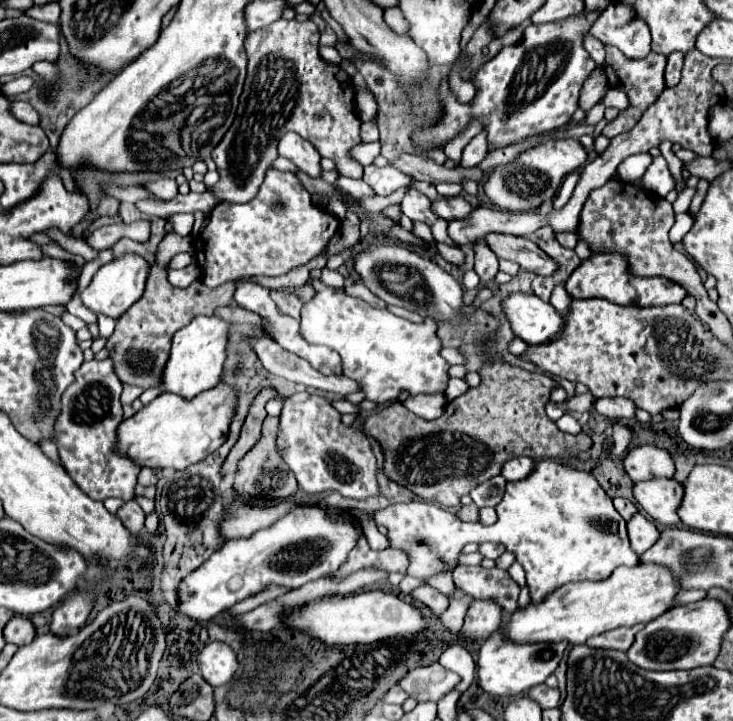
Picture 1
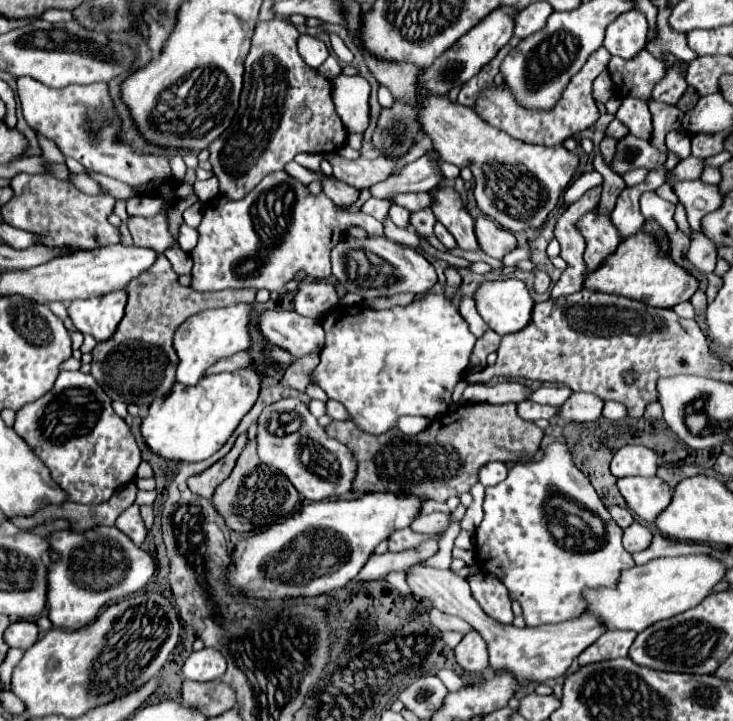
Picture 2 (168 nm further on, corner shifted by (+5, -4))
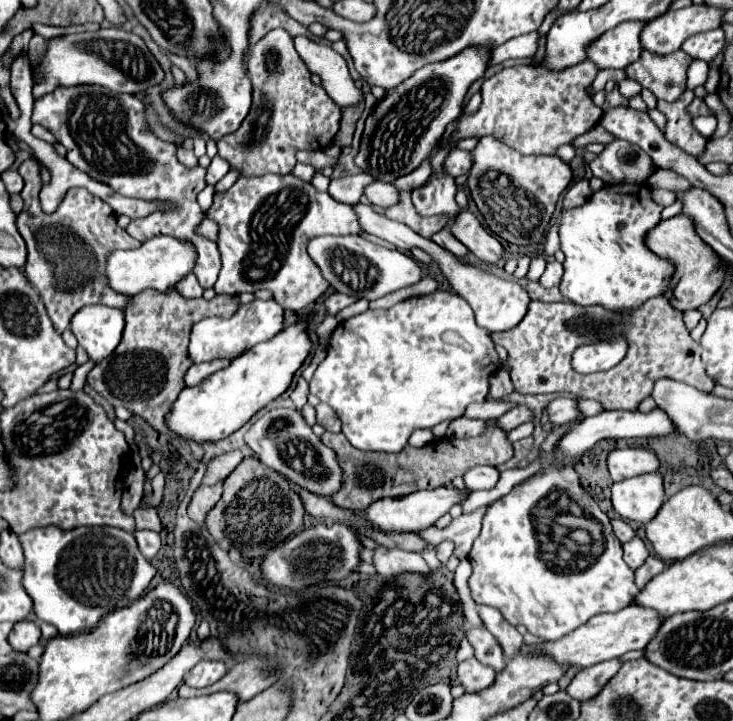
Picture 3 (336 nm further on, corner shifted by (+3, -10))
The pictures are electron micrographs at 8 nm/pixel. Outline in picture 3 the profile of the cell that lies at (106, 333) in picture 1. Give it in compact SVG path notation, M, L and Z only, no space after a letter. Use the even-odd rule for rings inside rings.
M88 360L85 364L77 367L73 374L73 380L70 386L71 390L78 391L84 388L86 376L93 366L95 366L95 363L92 360Z

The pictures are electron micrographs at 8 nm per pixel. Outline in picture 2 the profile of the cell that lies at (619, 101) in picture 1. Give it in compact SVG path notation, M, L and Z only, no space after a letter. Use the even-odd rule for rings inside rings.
M623 98L615 116L617 116L617 120L621 120L629 128L629 132L633 136L651 140L651 134L653 134L651 112L649 112L649 106L643 100Z

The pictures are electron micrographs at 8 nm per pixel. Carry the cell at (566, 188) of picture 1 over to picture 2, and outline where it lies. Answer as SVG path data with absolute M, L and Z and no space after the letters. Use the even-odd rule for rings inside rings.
M585 172L585 174L581 174L579 178L575 178L569 186L567 186L567 190L563 192L563 204L565 206L571 206L575 200L579 200L589 188L593 188L593 186L597 186L597 184L601 184L603 180L601 180L601 174L599 172Z

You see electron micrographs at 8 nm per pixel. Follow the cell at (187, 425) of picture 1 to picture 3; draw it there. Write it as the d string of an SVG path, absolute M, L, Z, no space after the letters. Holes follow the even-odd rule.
M299 320L289 328L283 328L271 340L243 352L243 356L231 360L227 368L215 372L203 384L183 388L171 412L167 414L167 426L175 434L199 444L227 438L231 432L249 422L253 414L257 414L263 406L279 398L289 388L295 372L303 366L309 352L311 340L307 334L307 320Z

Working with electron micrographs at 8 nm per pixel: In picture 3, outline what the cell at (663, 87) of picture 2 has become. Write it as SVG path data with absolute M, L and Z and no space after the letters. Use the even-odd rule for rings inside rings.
M685 90L683 96L669 104L669 102L659 102L657 110L665 114L667 118L667 126L665 126L665 136L671 144L683 148L683 152L691 154L691 156L701 156L703 148L707 144L707 140L703 136L699 136L699 132L691 126L691 116L687 114L687 106L693 100L693 90Z

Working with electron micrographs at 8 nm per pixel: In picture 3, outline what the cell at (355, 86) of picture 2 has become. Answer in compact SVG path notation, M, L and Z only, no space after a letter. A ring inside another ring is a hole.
M295 36L295 50L313 74L319 74L323 88L339 106L355 106L363 100L361 90L353 84L345 58L333 48L321 42L313 42L307 36Z

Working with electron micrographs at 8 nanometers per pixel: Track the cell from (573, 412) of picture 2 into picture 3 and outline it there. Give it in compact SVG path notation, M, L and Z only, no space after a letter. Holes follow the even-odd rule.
M561 396L555 398L547 404L547 414L549 414L549 422L559 426L559 424L567 424L571 420L577 418L585 418L579 410L577 410L577 400L569 398L569 396Z

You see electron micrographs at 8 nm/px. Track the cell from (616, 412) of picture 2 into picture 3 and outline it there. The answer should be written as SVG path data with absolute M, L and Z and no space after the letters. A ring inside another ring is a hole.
M577 400L577 408L583 410L583 416L593 416L597 412L603 412L601 404L595 400Z

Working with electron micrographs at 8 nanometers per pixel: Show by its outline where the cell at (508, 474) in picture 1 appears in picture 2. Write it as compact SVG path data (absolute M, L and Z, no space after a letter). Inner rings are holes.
M489 462L481 468L479 482L483 486L495 486L501 480L505 480L505 474L507 474L507 464L505 462Z

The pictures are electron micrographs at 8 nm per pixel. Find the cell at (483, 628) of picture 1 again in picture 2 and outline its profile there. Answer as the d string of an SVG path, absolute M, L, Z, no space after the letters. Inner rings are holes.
M475 630L467 632L463 640L455 646L455 660L459 662L461 668L469 672L483 672L487 668L489 656L481 634L477 634Z

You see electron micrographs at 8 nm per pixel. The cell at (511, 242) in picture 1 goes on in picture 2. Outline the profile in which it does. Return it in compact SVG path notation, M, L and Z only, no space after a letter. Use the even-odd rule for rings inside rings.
M479 216L475 220L475 236L479 240L481 250L497 260L501 260L505 254L509 254L511 250L517 248L515 236L509 230L495 224L487 216Z

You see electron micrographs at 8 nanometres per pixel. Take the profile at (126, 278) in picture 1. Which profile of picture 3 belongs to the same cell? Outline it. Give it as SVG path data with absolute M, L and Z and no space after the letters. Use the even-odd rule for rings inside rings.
M85 306L71 320L71 332L77 344L85 348L89 360L105 360L121 342L123 334L123 312L109 306Z

